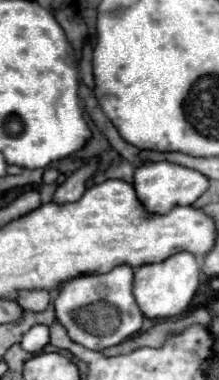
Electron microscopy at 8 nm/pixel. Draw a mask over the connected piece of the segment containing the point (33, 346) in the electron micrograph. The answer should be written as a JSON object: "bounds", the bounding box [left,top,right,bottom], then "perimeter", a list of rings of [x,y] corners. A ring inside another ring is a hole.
{"bounds":[21,325,49,355],"perimeter":[[[35,325],[35,327],[31,327],[25,335],[23,335],[23,339],[21,339],[21,347],[27,351],[27,353],[31,353],[31,355],[37,355],[37,353],[41,353],[43,351],[43,347],[49,343],[49,329],[45,327],[45,325]]]}

